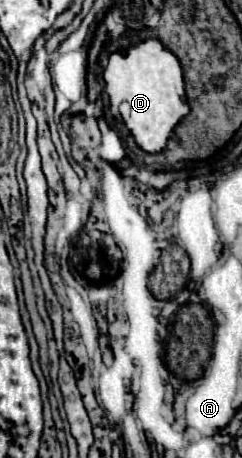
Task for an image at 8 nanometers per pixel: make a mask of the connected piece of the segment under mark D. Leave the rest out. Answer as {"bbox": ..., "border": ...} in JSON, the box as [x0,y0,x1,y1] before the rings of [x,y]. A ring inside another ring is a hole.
{"bbox":[104,38,190,154],"border":[[[158,38],[136,42],[126,50],[128,52],[114,52],[108,58],[108,66],[104,68],[106,94],[110,96],[112,114],[124,120],[142,150],[154,154],[166,146],[174,126],[190,112],[184,94],[182,68],[178,58],[166,50]]]}

